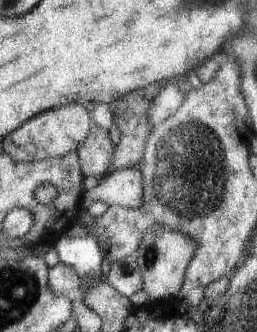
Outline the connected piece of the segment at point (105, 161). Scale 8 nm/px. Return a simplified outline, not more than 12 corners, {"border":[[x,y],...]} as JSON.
{"border":[[92,123],[75,149],[82,177],[102,179],[113,148],[108,131]]}

